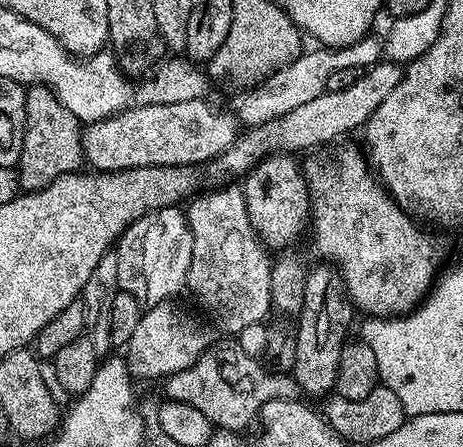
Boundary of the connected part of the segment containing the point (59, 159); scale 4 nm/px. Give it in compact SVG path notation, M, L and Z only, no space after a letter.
M33 84L25 94L24 102L24 145L16 168L19 174L18 186L23 192L39 191L56 181L56 177L78 171L83 166L85 155L82 147L82 124L74 114L60 105L45 84Z

